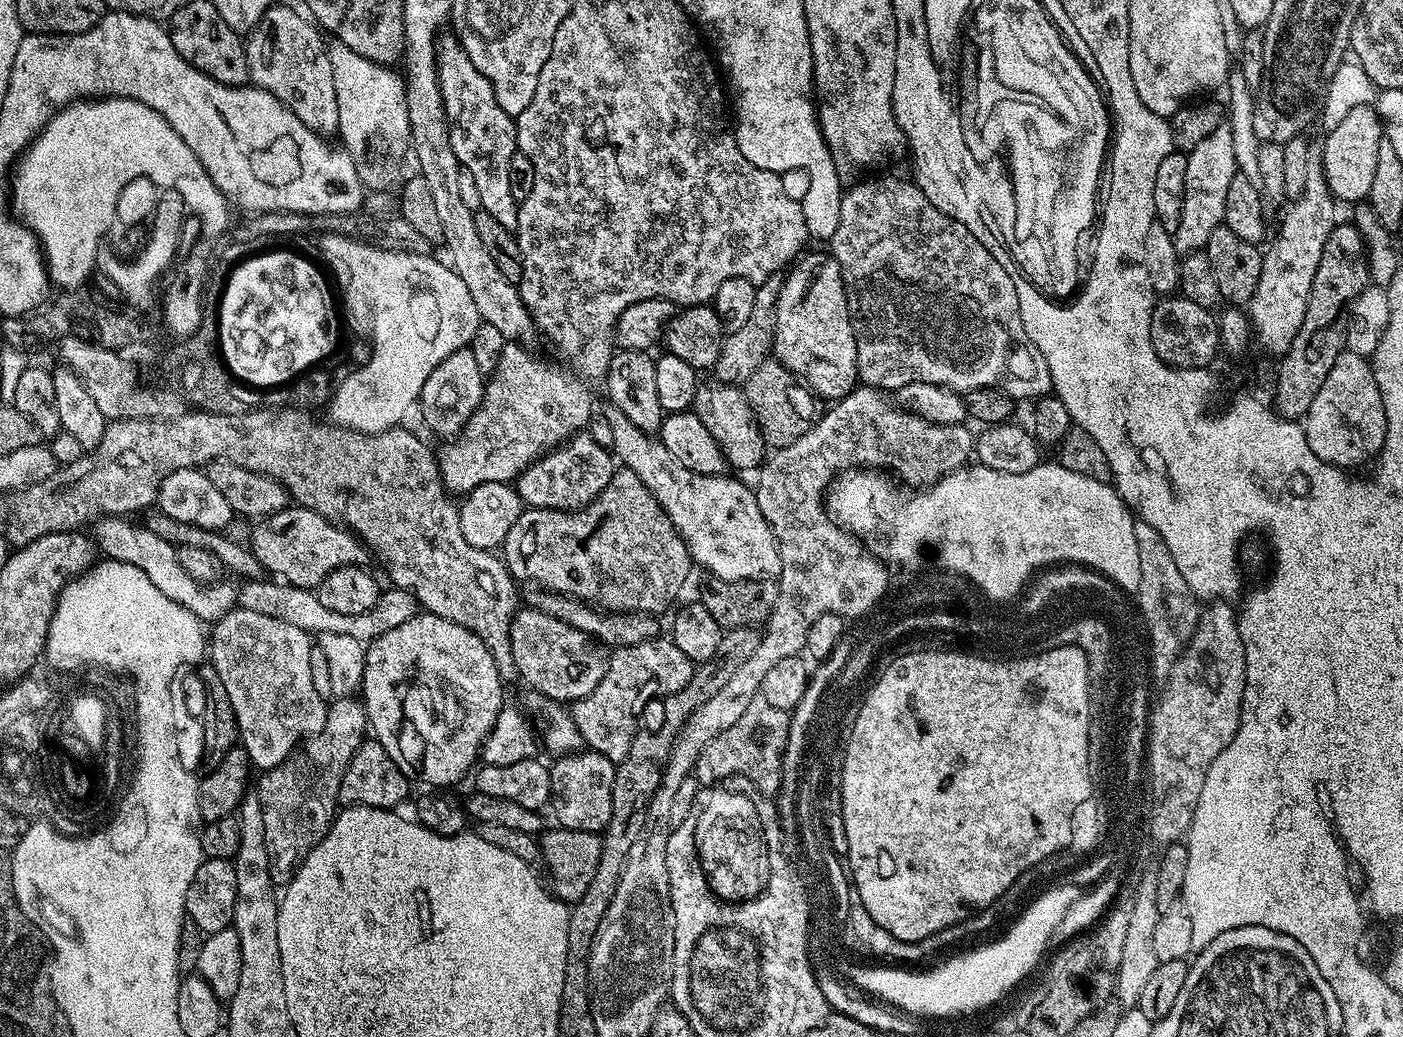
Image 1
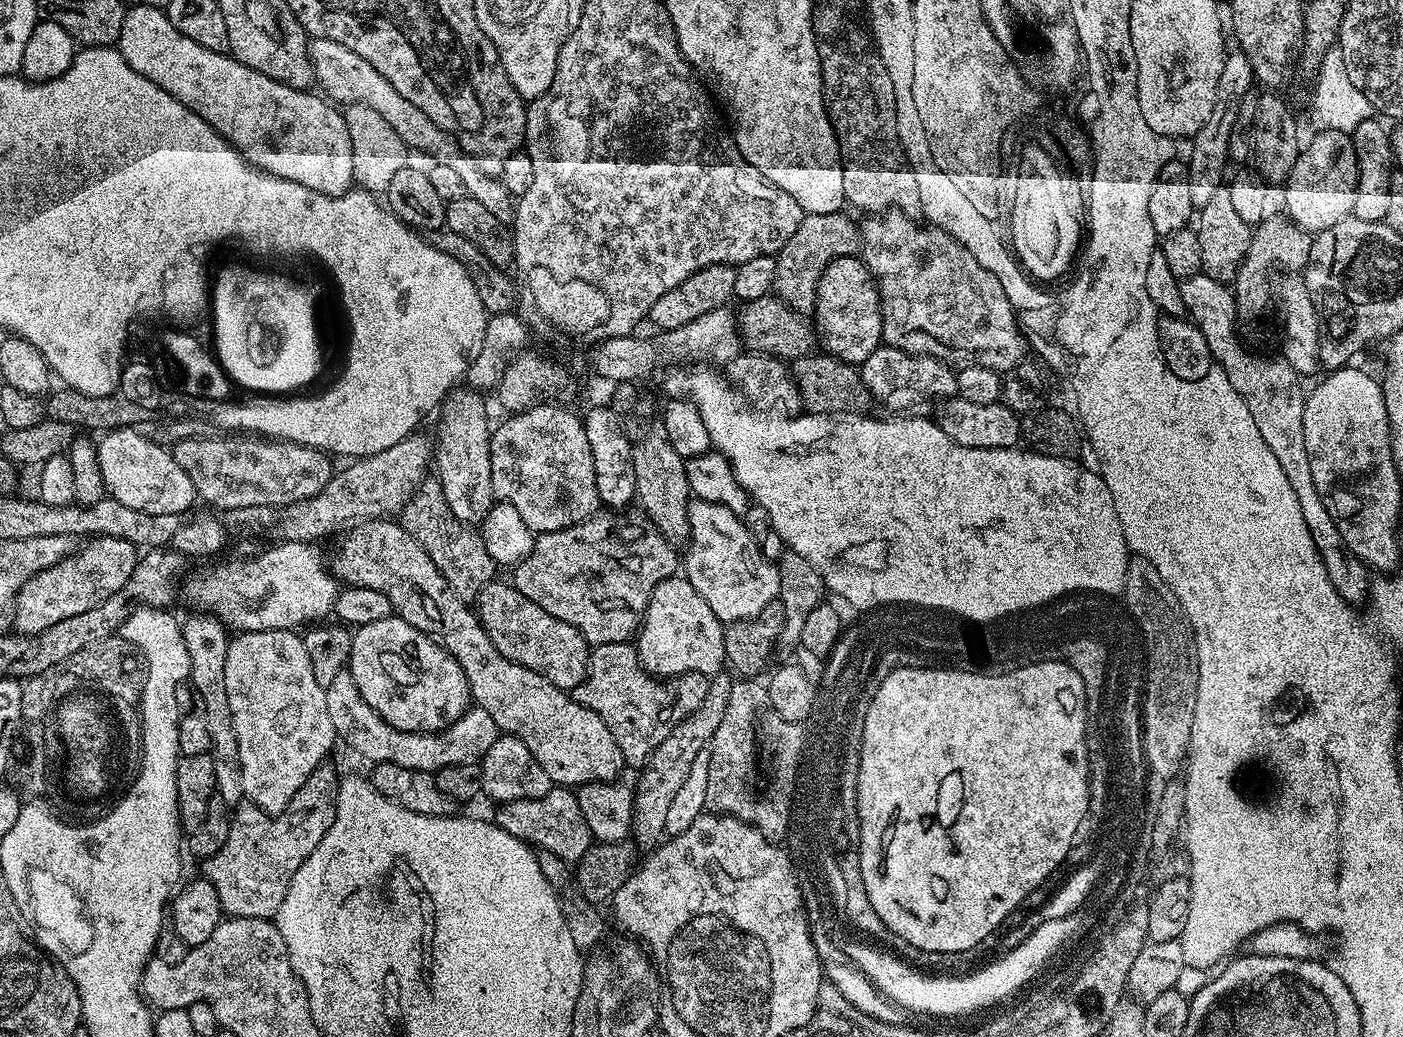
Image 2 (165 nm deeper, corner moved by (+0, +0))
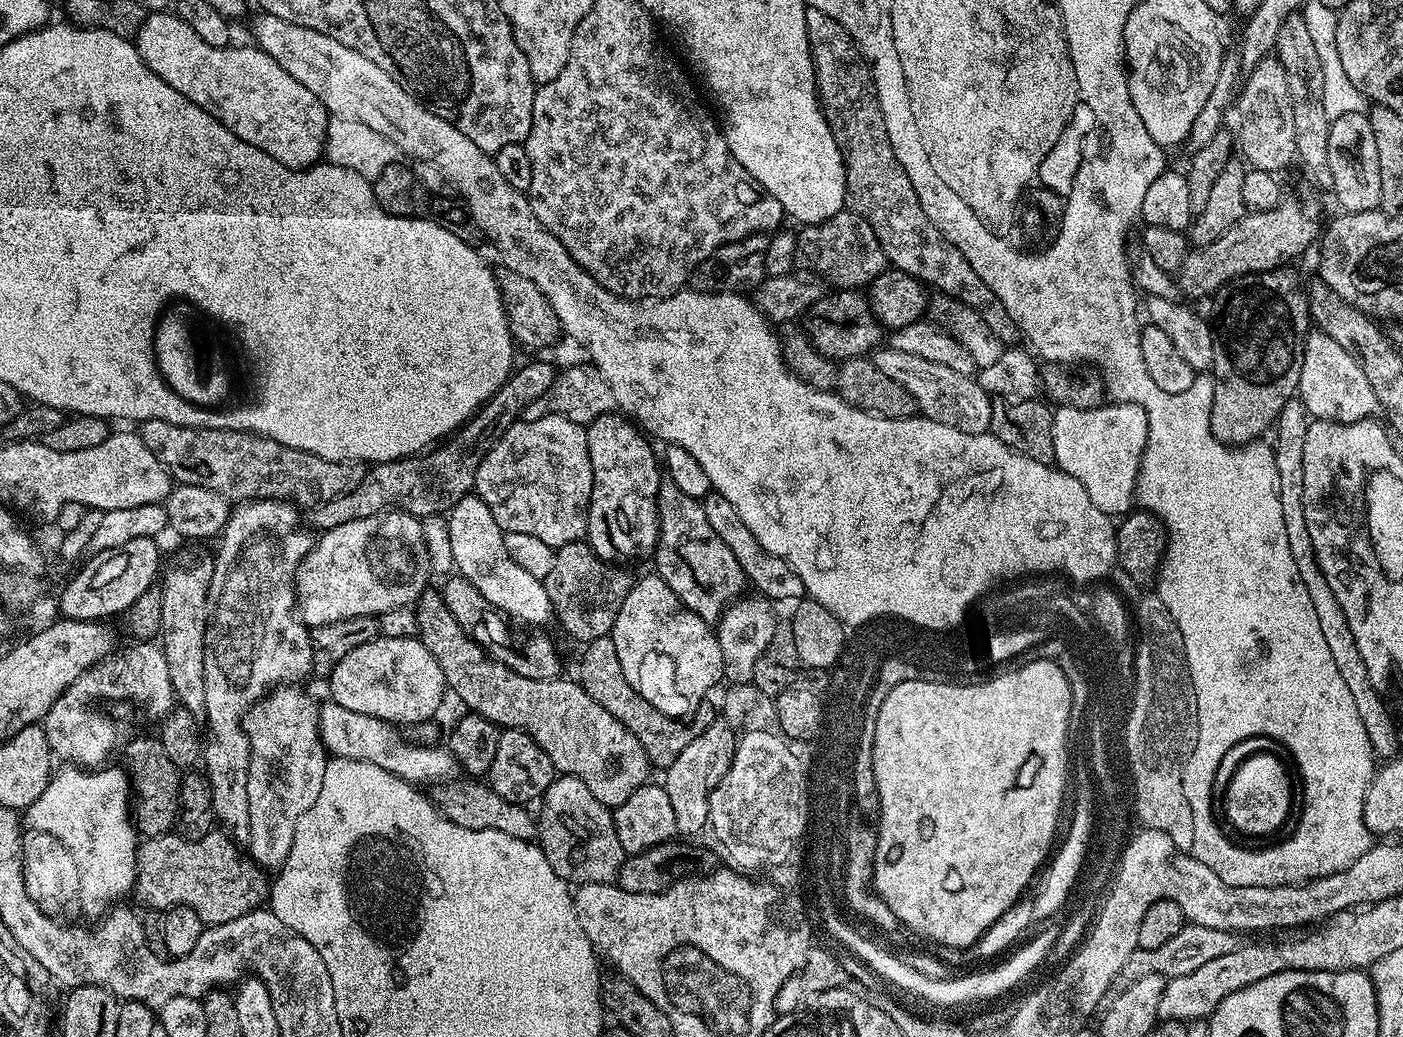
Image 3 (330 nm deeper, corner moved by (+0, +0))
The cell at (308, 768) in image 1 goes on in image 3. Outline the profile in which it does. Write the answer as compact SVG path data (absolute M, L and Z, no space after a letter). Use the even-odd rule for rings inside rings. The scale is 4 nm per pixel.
M213 830L208 832L202 838L197 840L185 840L183 836L179 834L169 834L166 836L154 836L145 839L143 843L137 847L136 850L136 887L134 889L135 895L140 895L142 899L148 903L147 907L152 910L167 910L169 908L176 908L178 905L190 906L190 910L194 910L194 914L198 914L198 918L202 918L202 922L206 926L213 924L221 924L222 922L234 922L238 918L242 918L242 914L247 912L253 912L254 909L261 907L269 899L270 896L270 880L257 865L251 862L242 861L236 857L236 847L238 847L237 841L233 839L227 831Z

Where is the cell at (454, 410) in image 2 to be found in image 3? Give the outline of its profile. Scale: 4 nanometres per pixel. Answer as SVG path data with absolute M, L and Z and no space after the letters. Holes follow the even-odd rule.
M475 494L464 496L449 509L446 519L450 530L453 567L477 587L478 594L482 594L486 602L490 602L505 617L536 624L532 626L544 626L547 620L553 619L544 581L522 570L522 566L518 566L518 562L506 554L505 533L498 522L494 522L494 514L490 514L490 506L486 506L486 502Z

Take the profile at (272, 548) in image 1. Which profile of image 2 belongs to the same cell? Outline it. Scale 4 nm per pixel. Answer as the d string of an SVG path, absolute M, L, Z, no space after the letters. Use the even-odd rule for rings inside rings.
M383 518L366 521L365 524L345 531L342 539L344 539L344 541L337 546L336 553L333 554L332 560L330 556L330 571L332 575L336 577L337 581L343 582L348 586L370 586L370 590L379 590L381 594L386 594L386 598L390 598L390 606L395 615L399 616L401 620L410 622L410 626L414 626L418 630L422 630L426 635L441 641L446 651L456 659L458 666L462 666L462 670L466 674L468 694L471 703L477 708L486 710L486 714L490 714L490 718L494 718L497 729L499 729L501 733L516 736L522 742L526 742L530 754L534 754L534 758L538 758L538 766L542 766L542 770L546 770L546 774L550 774L553 785L579 786L589 784L590 782L598 782L599 780L615 780L621 772L625 771L626 765L622 758L622 750L618 750L618 742L614 742L614 734L610 734L610 730L606 730L606 722L602 722L602 718L598 718L598 714L594 714L594 710L590 710L577 702L565 689L546 682L546 678L542 678L542 674L534 674L534 670L526 670L526 666L518 666L518 662L510 662L510 658L498 654L498 646L494 646L494 642L490 642L486 630L480 624L479 616L477 616L465 600L454 591L450 586L450 582L446 582L446 578L438 570L438 566L434 566L430 554L426 554L426 550L422 550L420 543L395 519Z

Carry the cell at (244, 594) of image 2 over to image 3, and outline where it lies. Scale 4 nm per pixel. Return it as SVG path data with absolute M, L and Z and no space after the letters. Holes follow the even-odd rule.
M389 510L370 518L358 518L354 522L346 522L346 526L334 526L334 530L323 533L308 551L308 557L296 571L298 615L309 629L326 622L338 622L342 618L379 617L386 610L415 605L429 587L428 576L432 575L432 557L426 554L426 540L422 538L422 526L417 517L409 512Z

